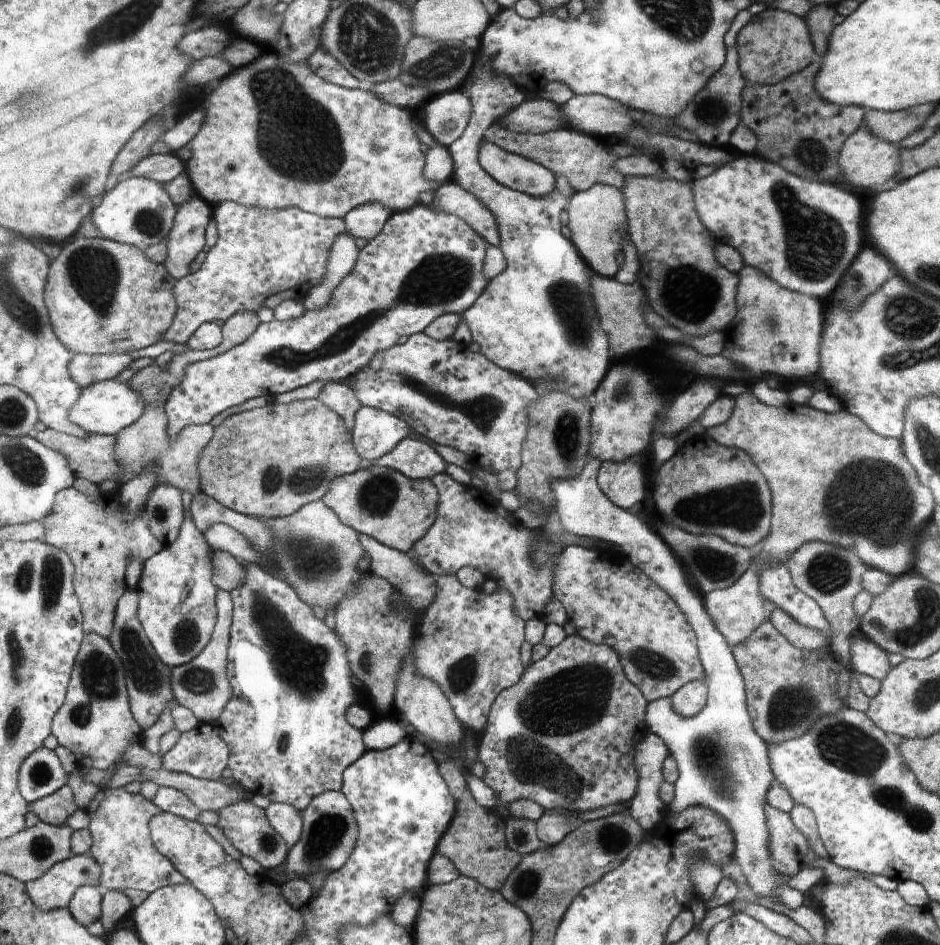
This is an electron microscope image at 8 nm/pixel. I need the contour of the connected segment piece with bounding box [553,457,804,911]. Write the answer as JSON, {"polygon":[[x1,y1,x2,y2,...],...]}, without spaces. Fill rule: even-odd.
{"polygon":[[592,457,578,477,553,483,557,502,555,512,560,517,563,530,568,534,611,542,626,553,653,581,668,591,668,594,672,594,672,598,684,610,696,630,701,657,707,670,707,703,694,716,683,717,678,714,671,697,650,701,647,706,647,726,650,732,664,739,672,758,676,760,679,772,679,778,673,784,674,800,666,807,671,808,671,816,674,817,678,811,687,809,690,805,700,805,721,815,734,831,734,860,741,866,754,896,758,899,775,899,786,909,795,911,803,906,804,893,790,887,788,882,791,878,775,870,769,847,771,832,765,807,771,786,776,780,769,757,771,746,754,730,752,717,748,712,743,675,734,652,711,621,703,599,690,588,678,558,663,538,642,522,638,515,612,504,600,490,597,483,600,467,601,460]]}

